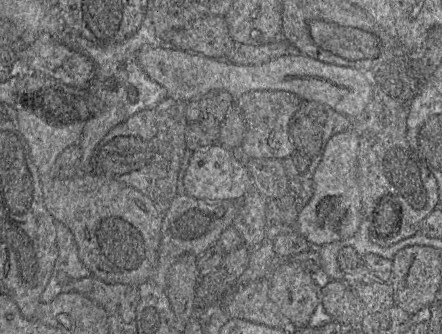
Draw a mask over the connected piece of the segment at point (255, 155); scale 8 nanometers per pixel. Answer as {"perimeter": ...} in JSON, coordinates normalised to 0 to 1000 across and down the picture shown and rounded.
{"perimeter":[[[568,272],[532,296],[557,374],[557,395],[541,452],[570,476],[631,476],[661,467],[670,443],[656,416],[654,365],[674,329],[681,296],[649,272]]]}

